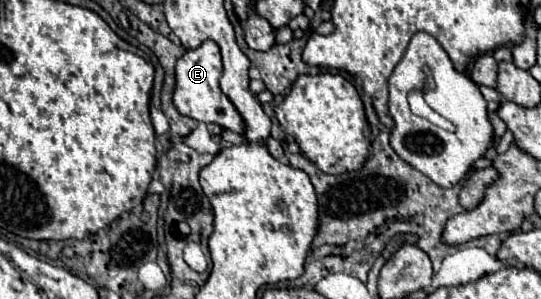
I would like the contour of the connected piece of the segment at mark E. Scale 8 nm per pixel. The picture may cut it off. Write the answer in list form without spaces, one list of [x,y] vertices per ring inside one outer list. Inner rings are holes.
[[[207,40],[197,50],[185,52],[175,64],[173,104],[183,116],[189,116],[189,118],[193,118],[197,122],[205,122],[205,124],[213,122],[213,124],[219,124],[227,130],[241,134],[243,118],[231,104],[231,100],[227,100],[227,96],[219,88],[221,72],[223,72],[223,64],[221,64],[221,56],[219,56],[219,46],[215,42]]]

